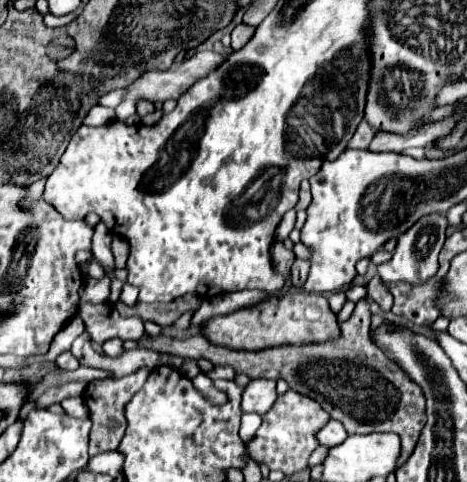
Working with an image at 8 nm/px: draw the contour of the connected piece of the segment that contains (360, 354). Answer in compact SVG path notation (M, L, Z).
M362 298L356 302L352 316L340 324L342 336L336 342L322 342L312 346L278 346L266 348L258 352L246 350L230 350L224 346L214 346L204 336L192 336L186 340L156 336L150 342L140 340L142 348L150 348L156 352L170 352L182 358L208 358L216 366L232 366L236 374L246 374L248 378L284 378L288 386L296 392L308 394L316 398L324 410L330 412L334 420L340 420L348 434L370 434L370 432L396 432L402 438L402 454L400 462L414 452L422 426L426 422L424 412L424 396L416 382L408 378L408 374L390 358L374 346L370 338L370 306L368 300Z

